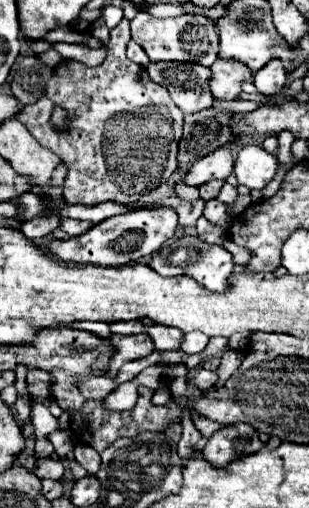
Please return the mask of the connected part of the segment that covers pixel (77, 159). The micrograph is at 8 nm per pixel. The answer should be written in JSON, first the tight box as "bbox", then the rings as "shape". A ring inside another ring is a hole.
{"bbox":[18,19,184,207],"shape":[[[122,19],[110,31],[108,57],[98,67],[86,67],[80,61],[62,61],[60,67],[54,69],[52,79],[44,95],[34,103],[26,105],[18,119],[28,127],[28,131],[38,139],[40,145],[52,149],[66,165],[68,175],[64,183],[64,199],[70,205],[98,205],[106,201],[122,203],[128,207],[136,207],[138,199],[160,183],[166,183],[170,175],[178,169],[178,141],[182,137],[184,113],[174,105],[168,91],[162,85],[150,81],[146,71],[140,65],[134,65],[126,57],[126,43],[130,41],[130,21]],[[62,107],[68,113],[68,131],[58,133],[52,127],[52,109]]]}

